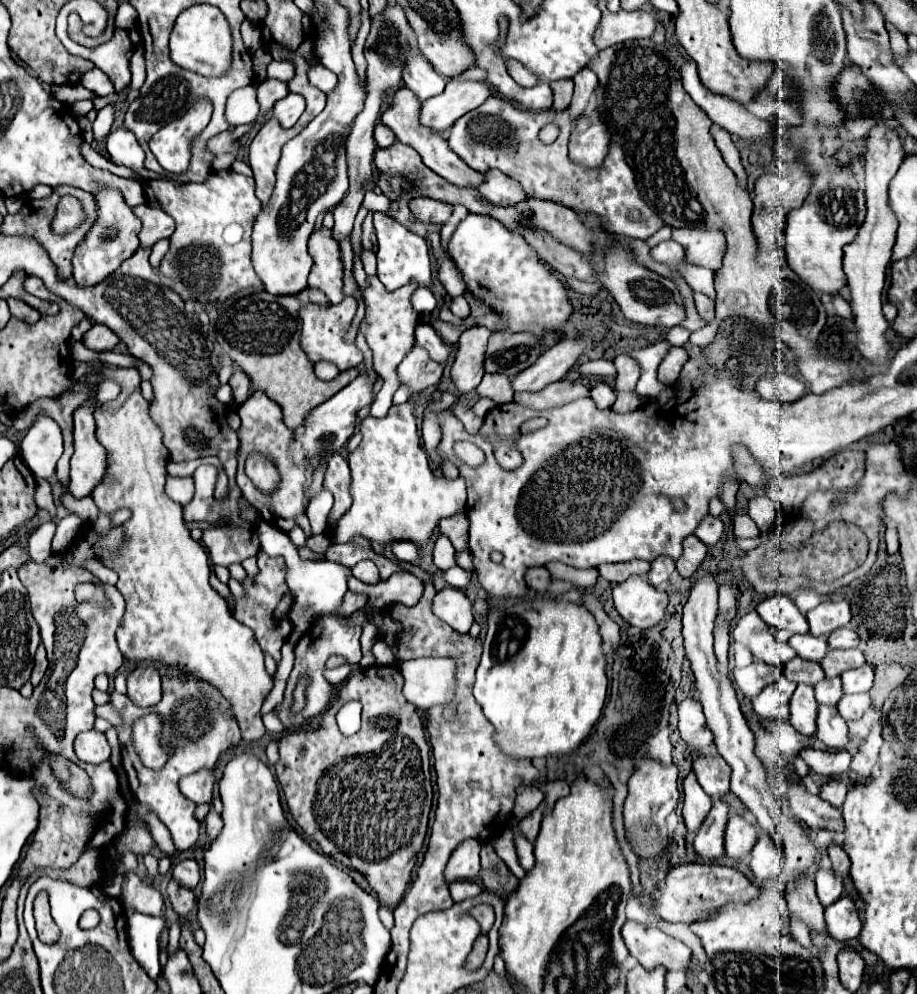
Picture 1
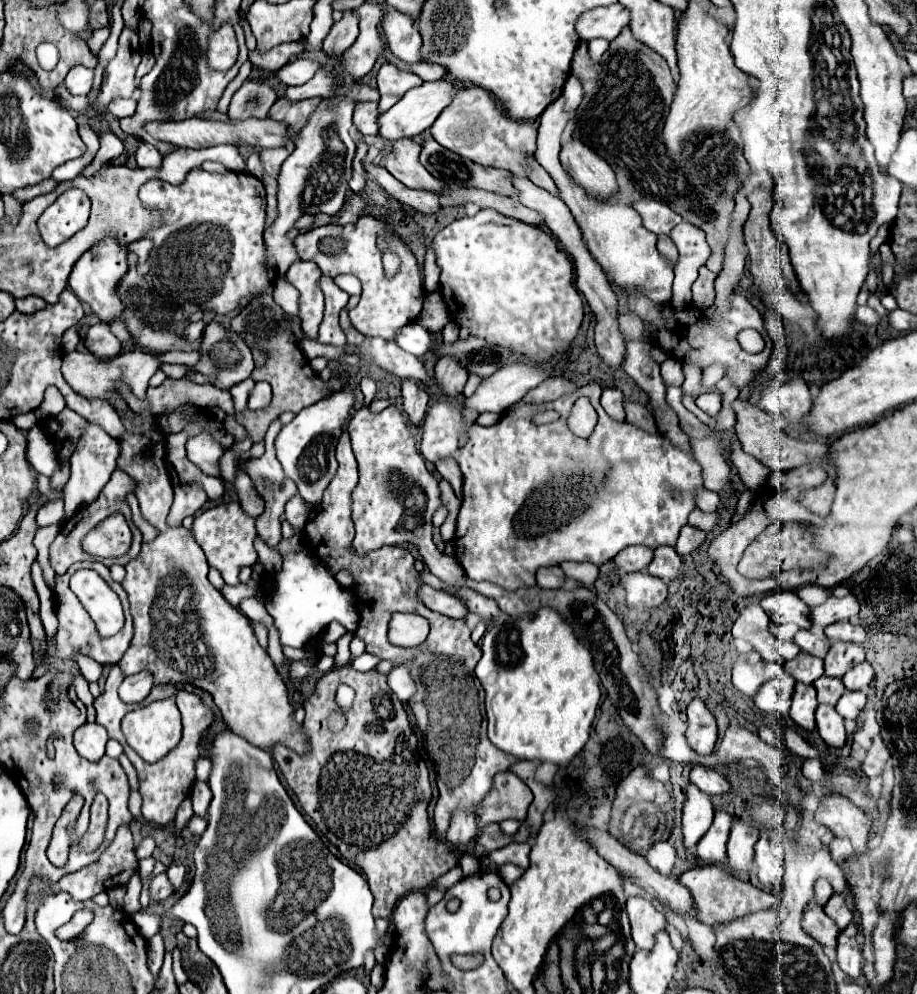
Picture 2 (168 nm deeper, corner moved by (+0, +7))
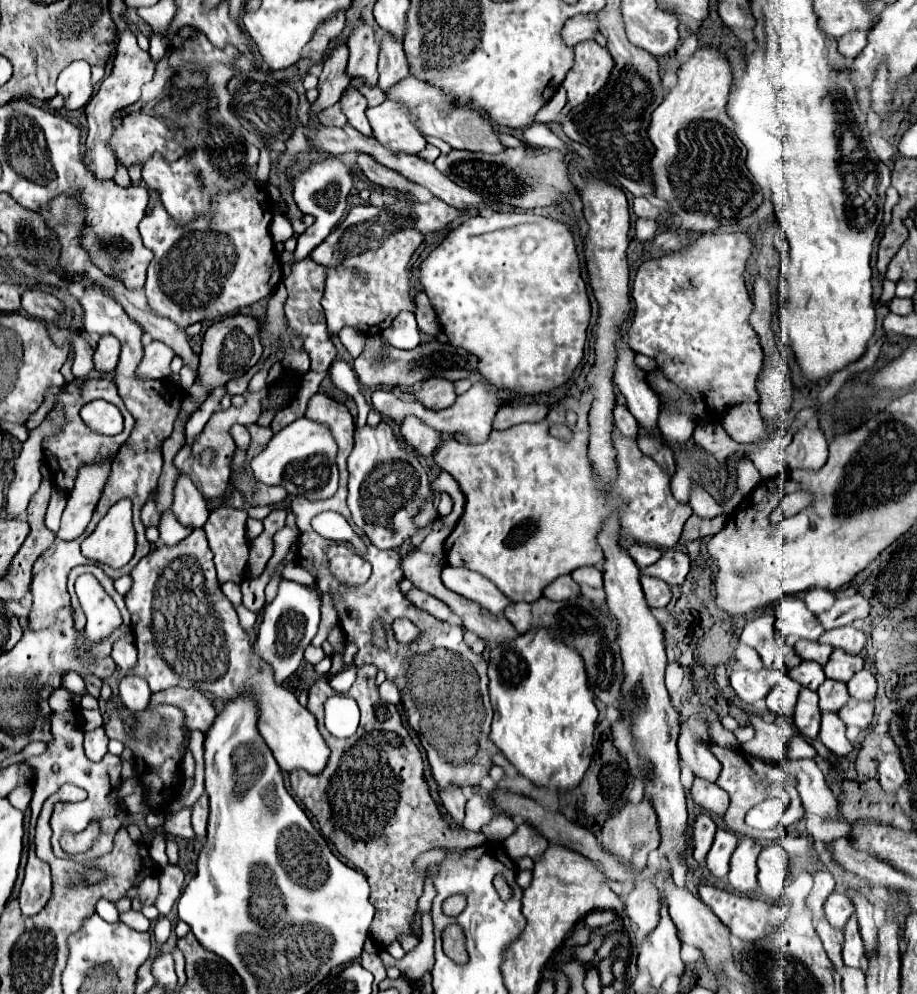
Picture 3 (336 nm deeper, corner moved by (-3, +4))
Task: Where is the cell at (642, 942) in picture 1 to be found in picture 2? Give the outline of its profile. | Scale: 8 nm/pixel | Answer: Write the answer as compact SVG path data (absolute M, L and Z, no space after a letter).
M628 898L626 910L628 910L628 918L630 918L630 926L632 926L632 938L636 942L636 948L650 950L650 946L656 944L656 934L660 930L666 930L668 922L650 904L648 898Z

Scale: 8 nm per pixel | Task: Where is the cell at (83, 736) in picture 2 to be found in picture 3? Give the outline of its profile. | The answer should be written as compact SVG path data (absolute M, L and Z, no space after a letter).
M97 727L93 731L85 731L85 755L91 759L91 761L101 761L103 755L107 753L107 743L109 743L109 737L105 735L105 729L103 727Z

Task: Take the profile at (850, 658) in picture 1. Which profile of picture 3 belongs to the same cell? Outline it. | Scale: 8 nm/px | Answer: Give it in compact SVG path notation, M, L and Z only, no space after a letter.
M835 649L829 663L823 669L827 679L847 683L857 671L863 669L863 659L861 655L849 655L849 653L843 653L841 649Z

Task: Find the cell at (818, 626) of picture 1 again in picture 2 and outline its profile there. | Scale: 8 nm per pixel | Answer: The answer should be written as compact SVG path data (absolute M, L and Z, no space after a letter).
M848 594L844 598L834 598L830 596L824 604L812 608L812 626L816 628L826 628L838 620L850 620L858 614L858 600L854 598L854 594Z

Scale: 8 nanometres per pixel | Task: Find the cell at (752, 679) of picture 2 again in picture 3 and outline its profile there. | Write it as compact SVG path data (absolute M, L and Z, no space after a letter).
M737 669L731 673L731 687L735 689L735 693L739 695L739 699L747 705L765 699L769 695L769 691L777 685L779 681L779 671L743 671Z

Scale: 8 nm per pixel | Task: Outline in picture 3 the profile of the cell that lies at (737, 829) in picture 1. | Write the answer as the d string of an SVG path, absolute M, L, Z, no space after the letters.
M739 837L739 845L731 857L729 883L741 893L749 895L757 889L757 855L761 851L759 841L751 837Z

